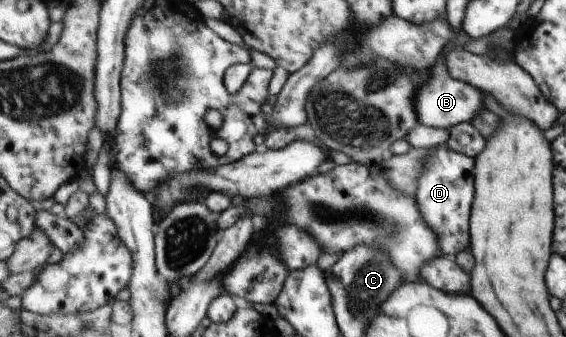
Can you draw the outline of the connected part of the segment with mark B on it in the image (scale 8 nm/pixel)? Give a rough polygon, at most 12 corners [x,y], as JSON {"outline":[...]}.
{"outline":[[446,53],[416,95],[420,124],[450,130],[485,108],[485,92],[455,79]]}

